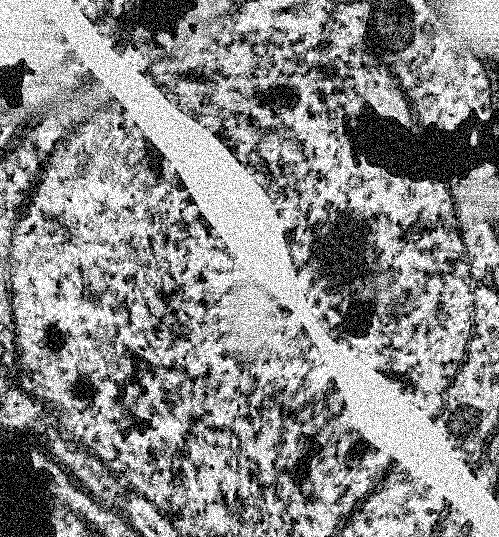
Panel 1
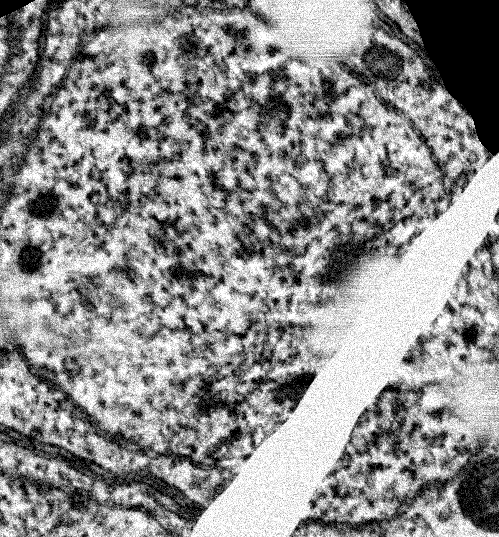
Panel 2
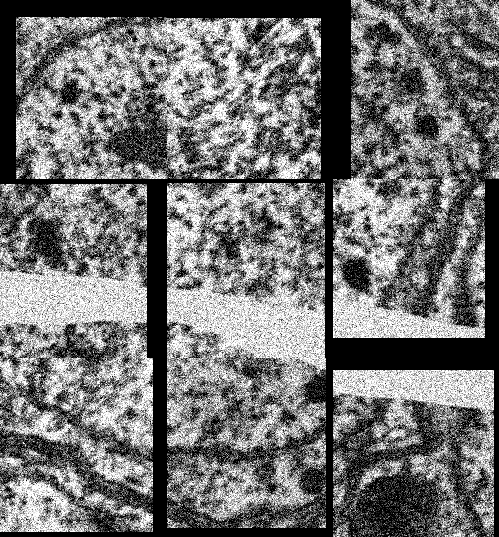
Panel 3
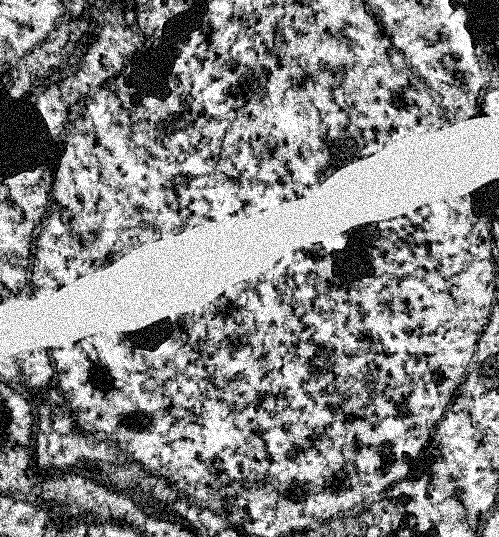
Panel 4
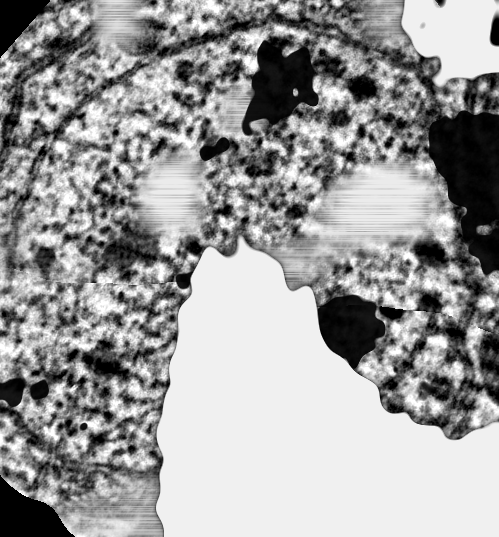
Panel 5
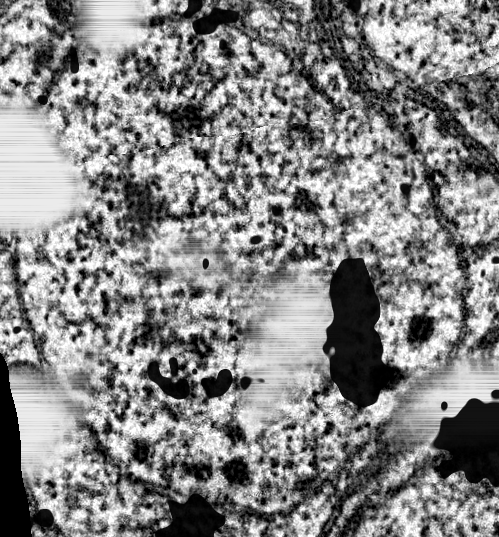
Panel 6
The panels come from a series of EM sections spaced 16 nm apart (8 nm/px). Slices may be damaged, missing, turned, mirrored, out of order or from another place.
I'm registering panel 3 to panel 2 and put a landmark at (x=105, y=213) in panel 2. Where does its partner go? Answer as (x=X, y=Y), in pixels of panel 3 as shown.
(x=315, y=259)

